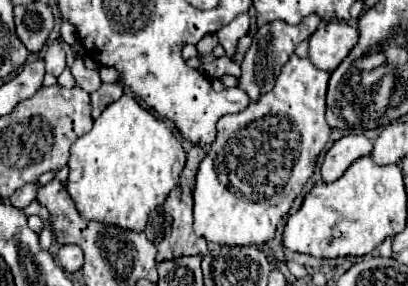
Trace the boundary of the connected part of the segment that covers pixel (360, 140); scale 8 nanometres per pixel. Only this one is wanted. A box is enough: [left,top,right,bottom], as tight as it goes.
[320,134,372,182]

